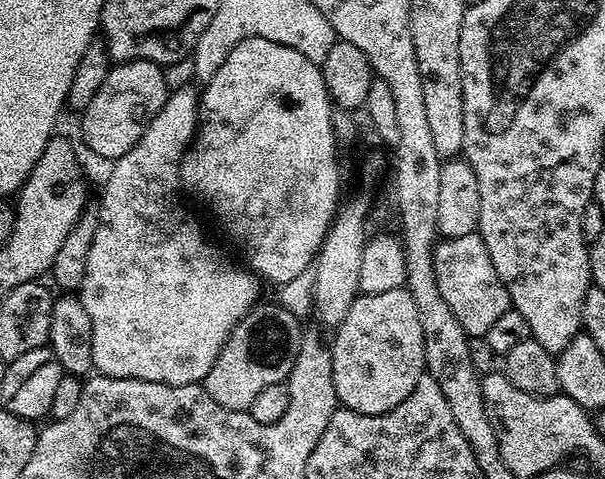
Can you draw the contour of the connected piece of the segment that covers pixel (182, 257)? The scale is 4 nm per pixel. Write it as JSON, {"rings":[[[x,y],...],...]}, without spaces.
{"rings":[[[172,88],[167,94],[167,102],[157,115],[153,115],[153,123],[145,127],[145,135],[137,139],[134,147],[125,155],[121,155],[112,165],[111,174],[107,177],[107,186],[103,189],[103,201],[98,202],[99,222],[97,235],[93,235],[93,247],[89,247],[89,259],[85,263],[85,279],[80,283],[77,296],[89,315],[89,323],[93,323],[93,366],[102,376],[117,379],[141,379],[149,383],[165,383],[166,385],[198,385],[206,382],[213,363],[217,363],[217,355],[225,347],[233,327],[248,311],[255,308],[259,297],[260,278],[242,264],[234,265],[231,261],[207,261],[207,241],[203,238],[203,229],[183,210],[179,202],[181,194],[181,174],[183,172],[183,156],[195,139],[201,124],[201,97],[191,89]]]}

